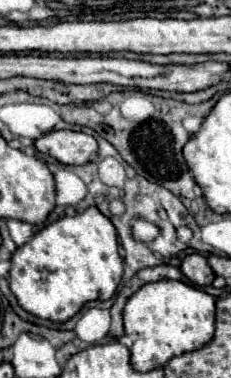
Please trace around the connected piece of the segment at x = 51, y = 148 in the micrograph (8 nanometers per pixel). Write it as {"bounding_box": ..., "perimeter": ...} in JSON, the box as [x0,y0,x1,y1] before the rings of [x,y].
{"bounding_box":[34,130,98,166],"perimeter":[[[54,130],[34,142],[36,150],[42,154],[50,154],[64,166],[88,164],[96,154],[98,144],[94,136],[74,130]]]}

